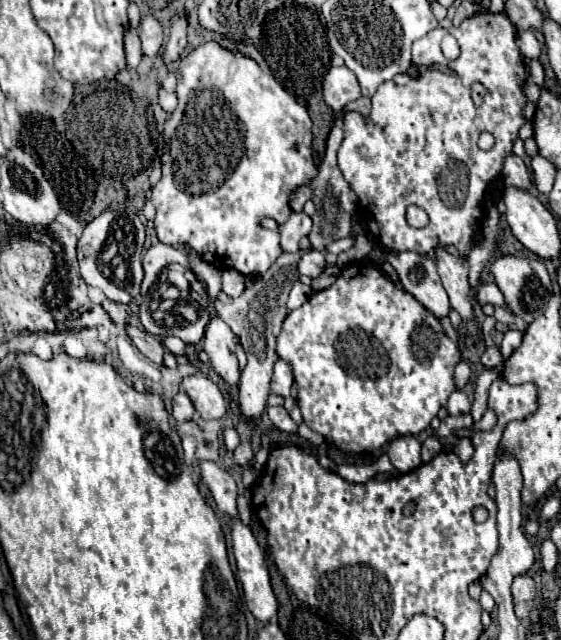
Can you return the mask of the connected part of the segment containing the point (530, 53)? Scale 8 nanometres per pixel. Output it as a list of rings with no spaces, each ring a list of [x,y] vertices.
[[[534,29],[520,31],[518,37],[516,37],[516,43],[518,43],[518,49],[520,49],[520,53],[522,53],[522,57],[524,57],[526,61],[538,59],[540,53],[544,51],[544,43],[542,43],[542,39],[536,35]]]

